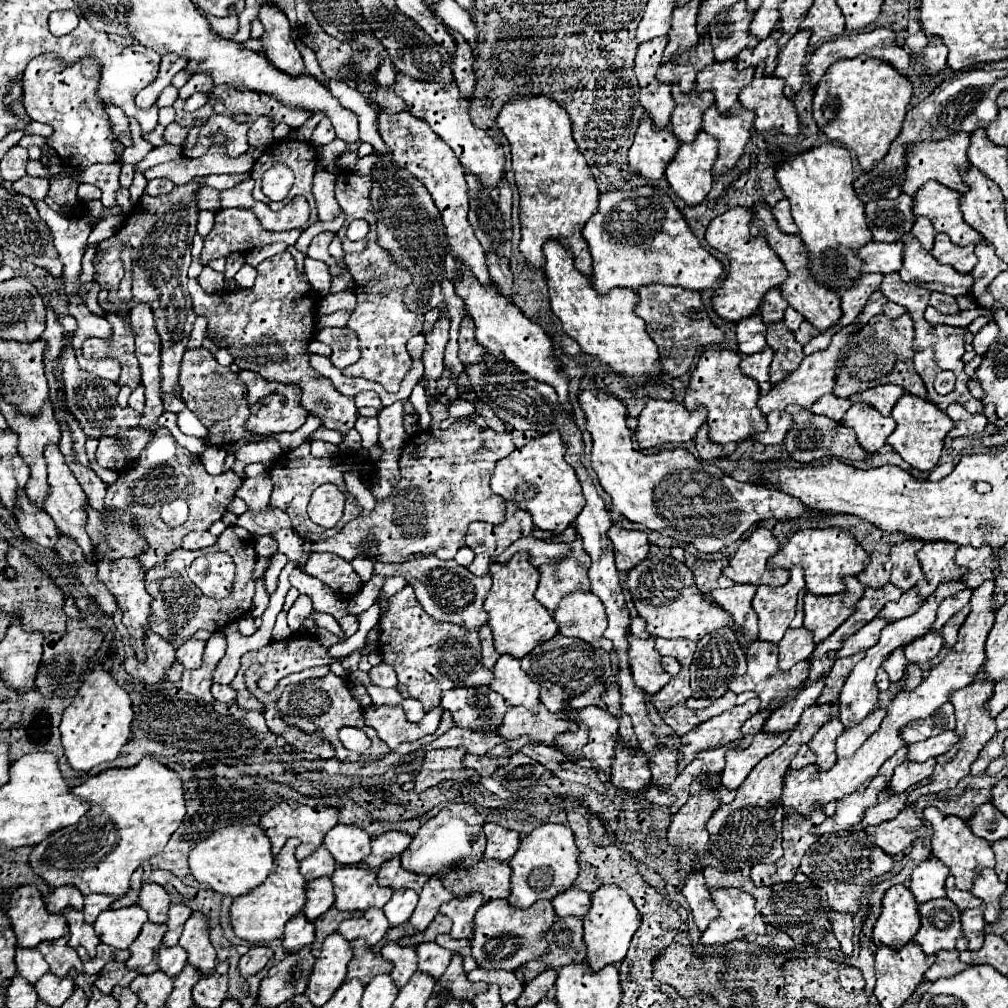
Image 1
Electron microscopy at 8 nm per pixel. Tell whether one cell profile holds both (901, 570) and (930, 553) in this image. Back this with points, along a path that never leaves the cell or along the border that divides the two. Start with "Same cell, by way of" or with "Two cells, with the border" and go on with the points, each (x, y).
Two cells, with the border (918, 561), (916, 553), (925, 545), (925, 542)

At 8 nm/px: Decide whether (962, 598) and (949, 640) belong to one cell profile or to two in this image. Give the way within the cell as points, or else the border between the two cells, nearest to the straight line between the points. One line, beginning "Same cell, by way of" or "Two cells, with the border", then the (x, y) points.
Two cells, with the border (940, 629), (946, 624), (946, 621), (954, 613), (961, 611), (967, 604), (969, 604)

